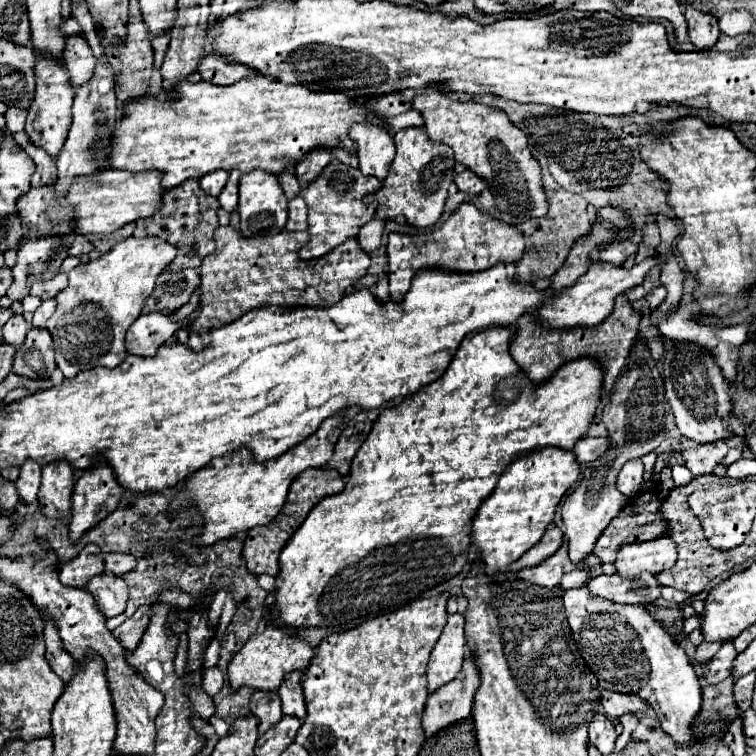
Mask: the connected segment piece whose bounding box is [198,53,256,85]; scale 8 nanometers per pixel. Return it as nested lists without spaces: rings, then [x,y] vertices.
[[[216,53],[206,55],[202,59],[202,63],[198,65],[198,73],[202,75],[202,79],[212,81],[216,85],[232,85],[244,77],[256,75],[256,71],[248,67],[240,67],[236,63],[228,63],[228,59],[220,59],[220,55]]]

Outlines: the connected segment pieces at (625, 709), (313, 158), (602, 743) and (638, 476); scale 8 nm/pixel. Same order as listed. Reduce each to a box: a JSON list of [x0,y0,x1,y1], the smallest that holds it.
[[600,691,648,717],[296,151,330,183],[588,713,616,755],[616,459,644,495]]

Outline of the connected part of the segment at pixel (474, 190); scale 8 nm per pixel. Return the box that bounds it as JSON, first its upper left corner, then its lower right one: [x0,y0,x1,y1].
[454,171,484,195]

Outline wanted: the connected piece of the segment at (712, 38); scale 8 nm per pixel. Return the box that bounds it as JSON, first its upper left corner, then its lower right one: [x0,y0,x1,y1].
[686,5,720,49]

